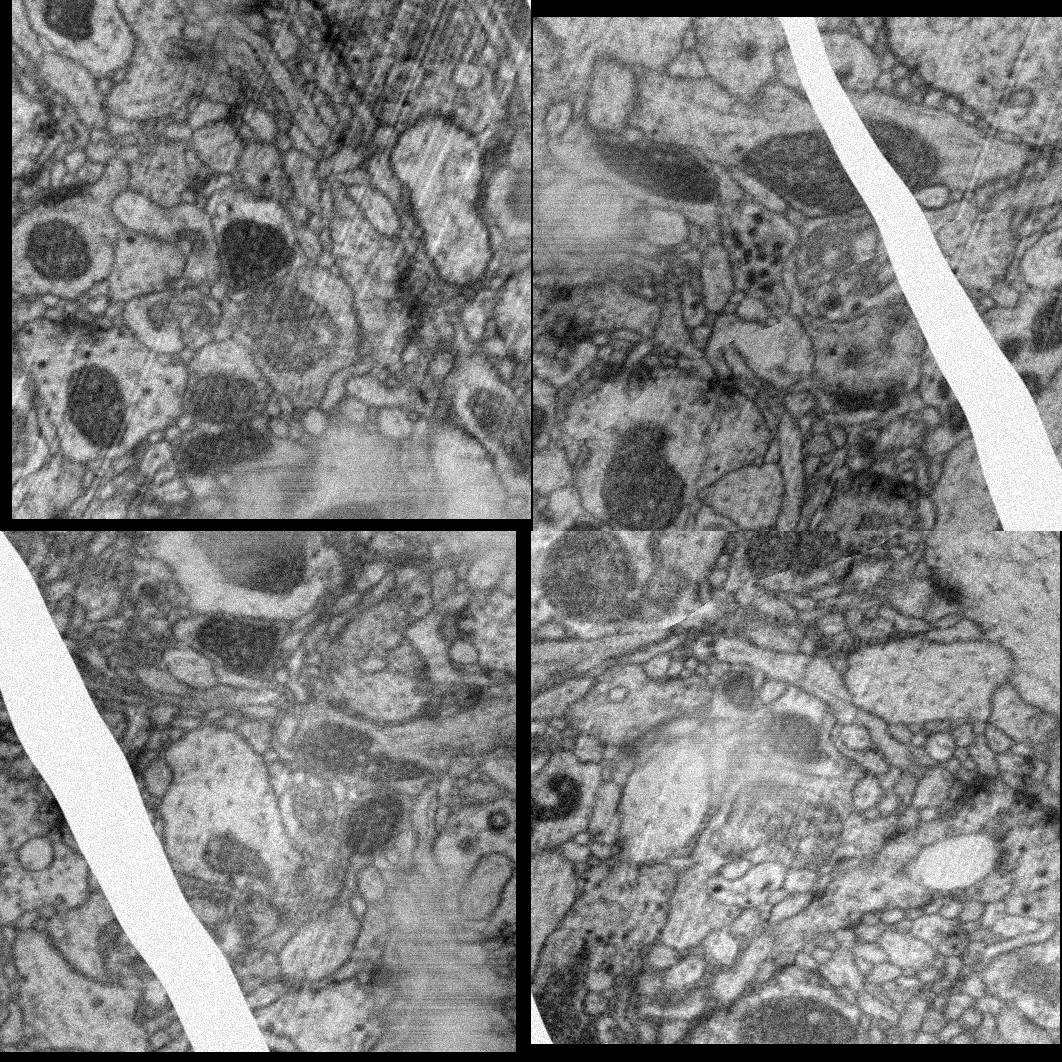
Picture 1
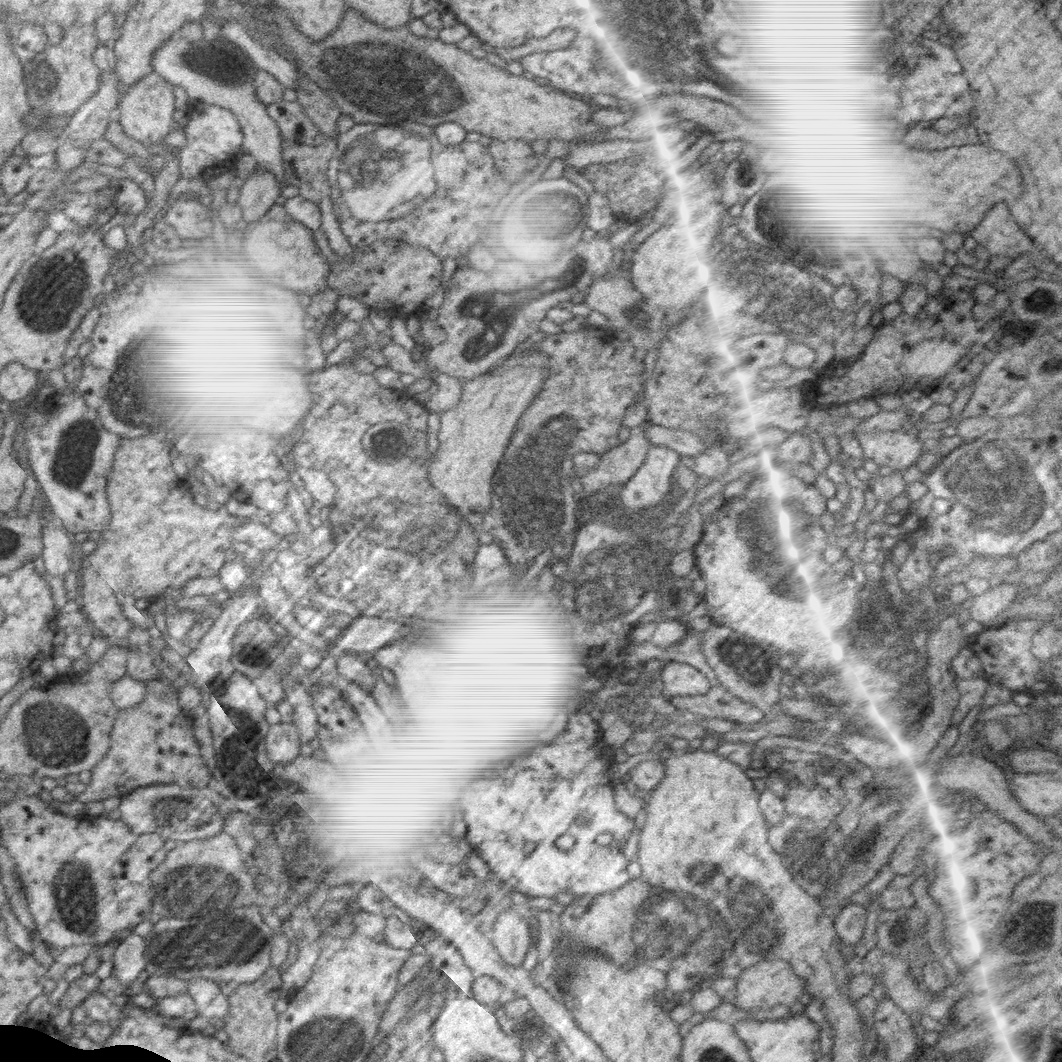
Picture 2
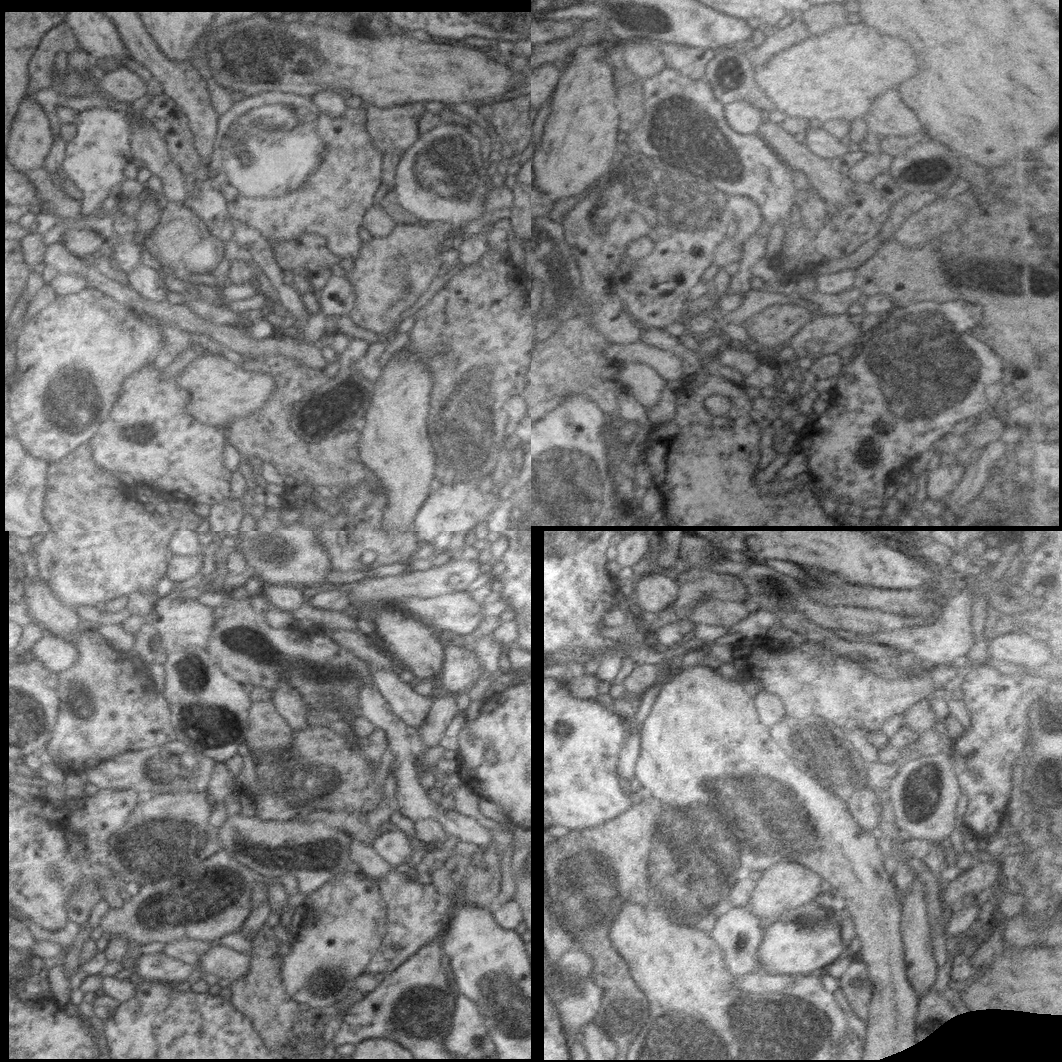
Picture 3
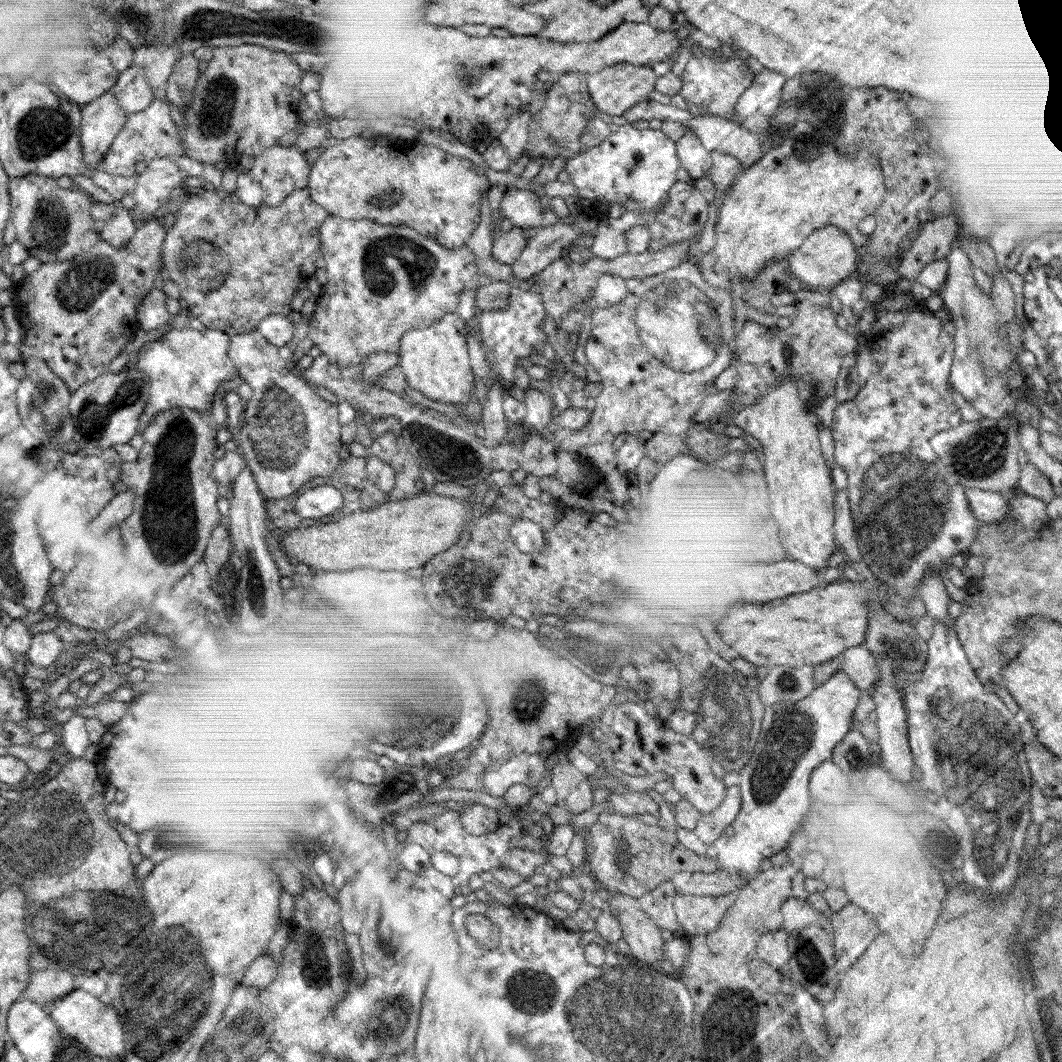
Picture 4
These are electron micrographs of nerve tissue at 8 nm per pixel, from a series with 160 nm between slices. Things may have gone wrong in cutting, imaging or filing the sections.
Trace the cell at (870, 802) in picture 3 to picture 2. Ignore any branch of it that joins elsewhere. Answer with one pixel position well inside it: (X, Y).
(851, 923)

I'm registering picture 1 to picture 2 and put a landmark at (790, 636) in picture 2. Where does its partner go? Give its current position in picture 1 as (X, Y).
(282, 622)

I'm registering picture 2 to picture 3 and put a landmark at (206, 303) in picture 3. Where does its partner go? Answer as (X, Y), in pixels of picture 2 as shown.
(299, 315)

